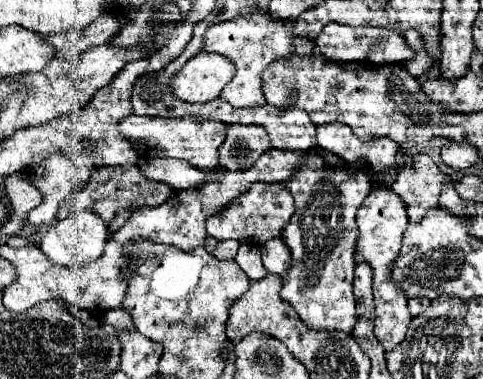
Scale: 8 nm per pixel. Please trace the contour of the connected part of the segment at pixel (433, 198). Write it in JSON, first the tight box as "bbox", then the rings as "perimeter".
{"bbox":[392,154,452,222],"perimeter":[[[428,154],[414,156],[412,166],[400,170],[392,190],[400,194],[402,202],[406,204],[408,220],[420,222],[430,208],[438,208],[440,186],[450,182],[452,178],[438,170]]]}

